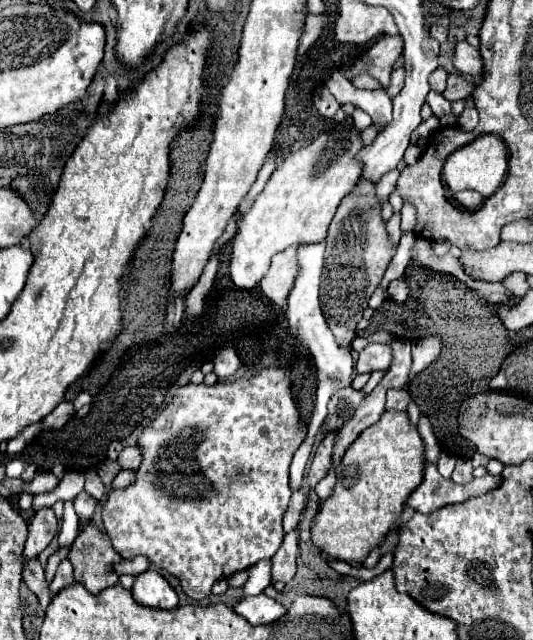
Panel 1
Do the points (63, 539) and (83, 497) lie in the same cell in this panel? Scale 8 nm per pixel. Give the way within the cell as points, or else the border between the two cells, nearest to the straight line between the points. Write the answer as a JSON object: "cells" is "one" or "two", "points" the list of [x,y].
{"cells":"two","points":[[74,499],[75,511],[79,517],[79,532]]}

